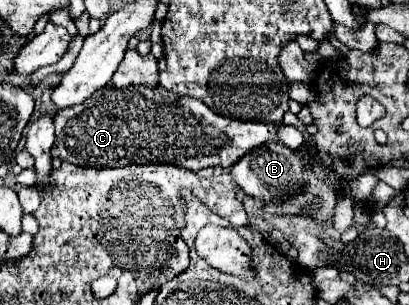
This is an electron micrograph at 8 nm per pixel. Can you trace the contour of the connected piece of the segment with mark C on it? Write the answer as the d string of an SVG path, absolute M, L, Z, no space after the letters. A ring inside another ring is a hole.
M136 48L128 50L122 66L114 72L112 80L88 98L88 106L78 110L78 124L54 124L56 126L56 142L52 146L52 156L78 164L78 166L128 166L128 164L146 164L146 162L166 162L180 168L188 168L198 172L208 166L228 168L236 164L246 152L256 146L266 144L268 140L276 140L276 126L264 122L244 122L232 120L212 112L202 100L194 100L188 96L178 96L168 92L158 84L158 60L154 54L138 54Z

